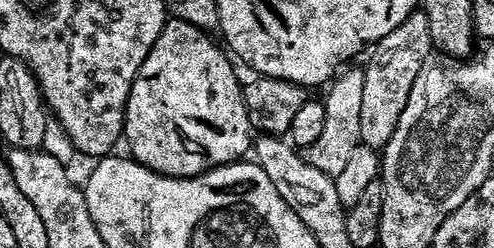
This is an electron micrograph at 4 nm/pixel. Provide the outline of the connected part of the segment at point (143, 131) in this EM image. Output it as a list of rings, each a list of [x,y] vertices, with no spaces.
[[[176,19],[166,20],[161,37],[155,39],[155,43],[151,47],[151,51],[147,51],[147,59],[143,63],[143,67],[139,67],[137,78],[131,83],[131,91],[129,92],[129,102],[125,108],[125,131],[123,134],[124,144],[129,144],[128,152],[132,154],[140,165],[146,165],[151,171],[162,173],[168,177],[194,177],[200,173],[206,173],[208,169],[214,169],[220,165],[226,165],[232,161],[242,160],[246,156],[245,153],[250,152],[251,137],[249,141],[249,133],[251,134],[251,126],[249,124],[249,116],[247,115],[247,107],[241,101],[242,82],[233,78],[232,60],[225,61],[226,54],[224,52],[217,53],[217,49],[213,45],[209,45],[208,36],[203,35],[202,30],[195,29],[191,23],[186,21],[178,21]]]

